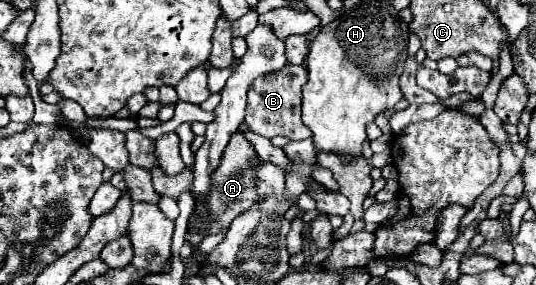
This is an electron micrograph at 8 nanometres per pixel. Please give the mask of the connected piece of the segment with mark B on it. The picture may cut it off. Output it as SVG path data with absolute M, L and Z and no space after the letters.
M285 65L281 71L261 77L253 81L253 87L247 95L247 111L245 111L245 123L249 129L257 135L263 135L267 139L281 135L290 140L312 137L312 133L301 121L301 87L305 85L307 71L299 65Z

